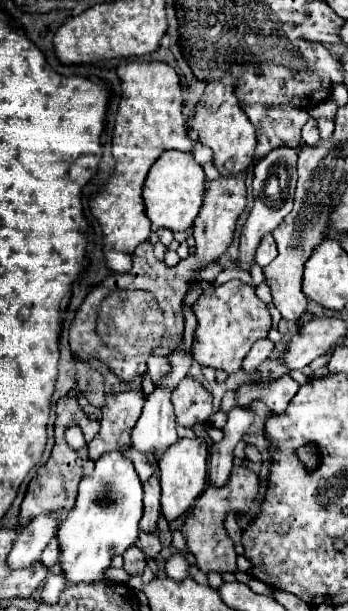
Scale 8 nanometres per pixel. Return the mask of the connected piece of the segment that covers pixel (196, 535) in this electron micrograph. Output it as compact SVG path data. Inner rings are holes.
M234 465L232 473L226 481L226 485L216 487L208 485L204 495L196 501L192 513L188 515L184 527L180 529L190 553L196 557L198 567L208 575L208 573L236 573L236 549L234 541L228 537L228 531L224 529L224 521L230 513L234 515L246 515L258 495L260 489L260 479L252 469L246 469L242 465Z

